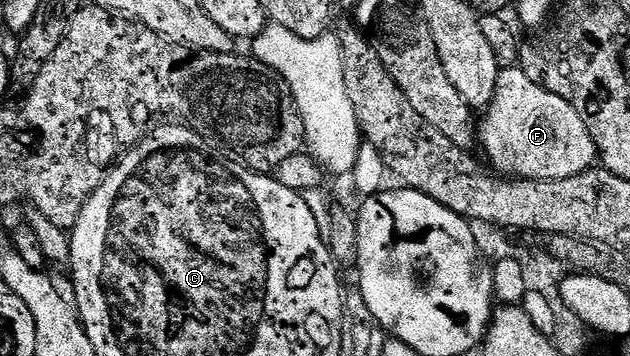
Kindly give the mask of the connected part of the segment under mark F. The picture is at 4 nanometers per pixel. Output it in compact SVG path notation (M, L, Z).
M519 66L500 69L494 98L478 120L478 144L497 173L522 180L574 178L598 160L596 143L578 110L558 94L538 86Z

